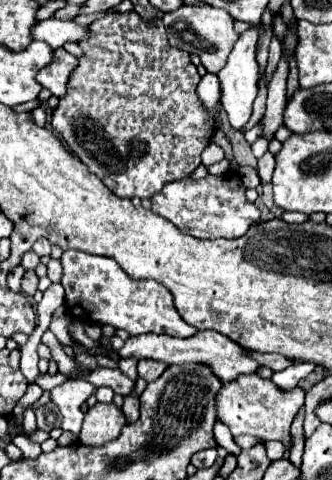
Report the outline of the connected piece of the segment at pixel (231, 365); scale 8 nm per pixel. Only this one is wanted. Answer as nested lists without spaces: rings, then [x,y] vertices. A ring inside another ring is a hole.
[[[199,331],[187,339],[179,337],[169,337],[169,335],[139,335],[139,337],[129,337],[125,341],[125,347],[119,349],[121,357],[137,357],[137,359],[159,359],[165,361],[167,365],[181,365],[181,363],[203,363],[213,369],[213,373],[223,381],[235,381],[239,375],[249,375],[257,373],[261,367],[241,345],[231,341],[229,337],[217,333],[217,331]]]

